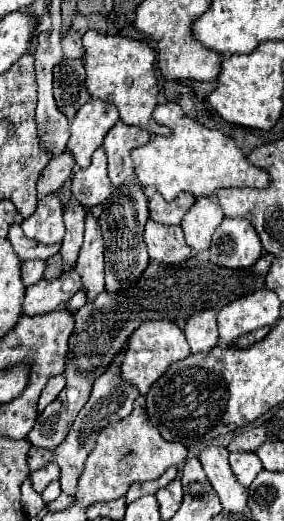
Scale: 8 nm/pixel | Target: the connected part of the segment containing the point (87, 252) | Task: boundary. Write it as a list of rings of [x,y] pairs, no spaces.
[[[96,215],[86,217],[84,243],[74,271],[80,273],[82,291],[86,293],[88,301],[94,301],[104,291],[104,245]]]

